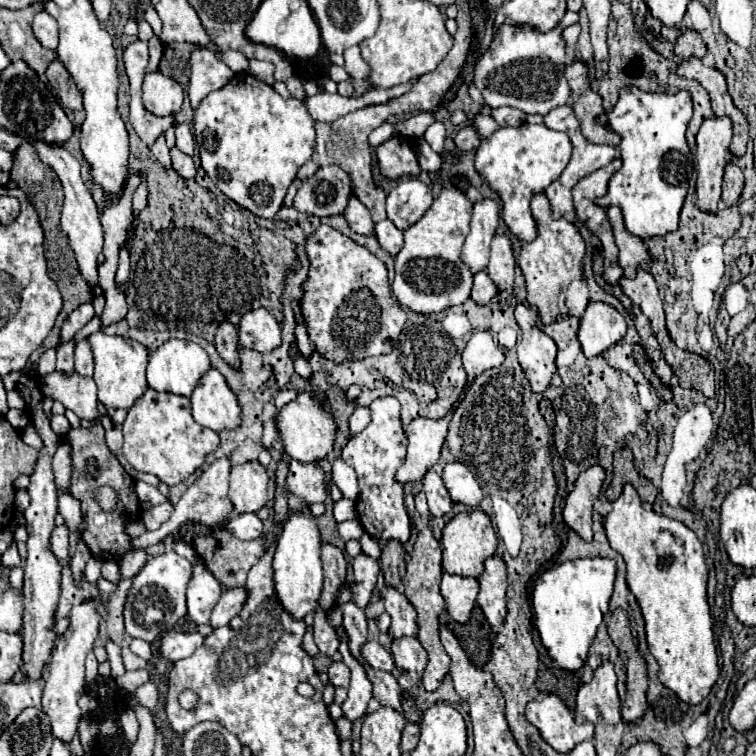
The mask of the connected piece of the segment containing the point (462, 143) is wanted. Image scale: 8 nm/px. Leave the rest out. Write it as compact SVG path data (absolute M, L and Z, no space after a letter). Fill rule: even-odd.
M464 126L464 128L454 136L454 142L456 142L456 146L458 146L460 150L470 152L470 150L476 150L476 148L478 148L480 136L478 136L478 132L476 132L474 126Z

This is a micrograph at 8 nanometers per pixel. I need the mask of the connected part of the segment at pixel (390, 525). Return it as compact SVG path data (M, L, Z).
M392 396L376 398L370 406L370 424L354 436L342 450L342 460L352 466L358 474L360 494L356 498L356 512L358 520L364 526L364 530L376 538L380 544L386 544L388 540L406 542L410 538L410 520L404 508L404 492L402 484L396 482L394 474L404 464L408 438L402 430L400 422L400 402Z

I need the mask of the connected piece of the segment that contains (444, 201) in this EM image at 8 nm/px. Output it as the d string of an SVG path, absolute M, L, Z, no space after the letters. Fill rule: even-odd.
M442 188L428 212L404 230L404 248L396 254L396 276L392 280L392 294L402 306L420 314L438 314L470 298L472 274L460 260L460 250L470 230L470 216L470 200L456 188Z

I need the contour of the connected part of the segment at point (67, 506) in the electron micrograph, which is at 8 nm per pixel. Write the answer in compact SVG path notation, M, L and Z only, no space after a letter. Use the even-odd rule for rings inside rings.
M62 492L58 496L58 512L64 516L64 524L70 530L70 560L76 554L76 544L80 538L80 522L82 522L82 514L80 514L80 502L70 494L70 492Z

